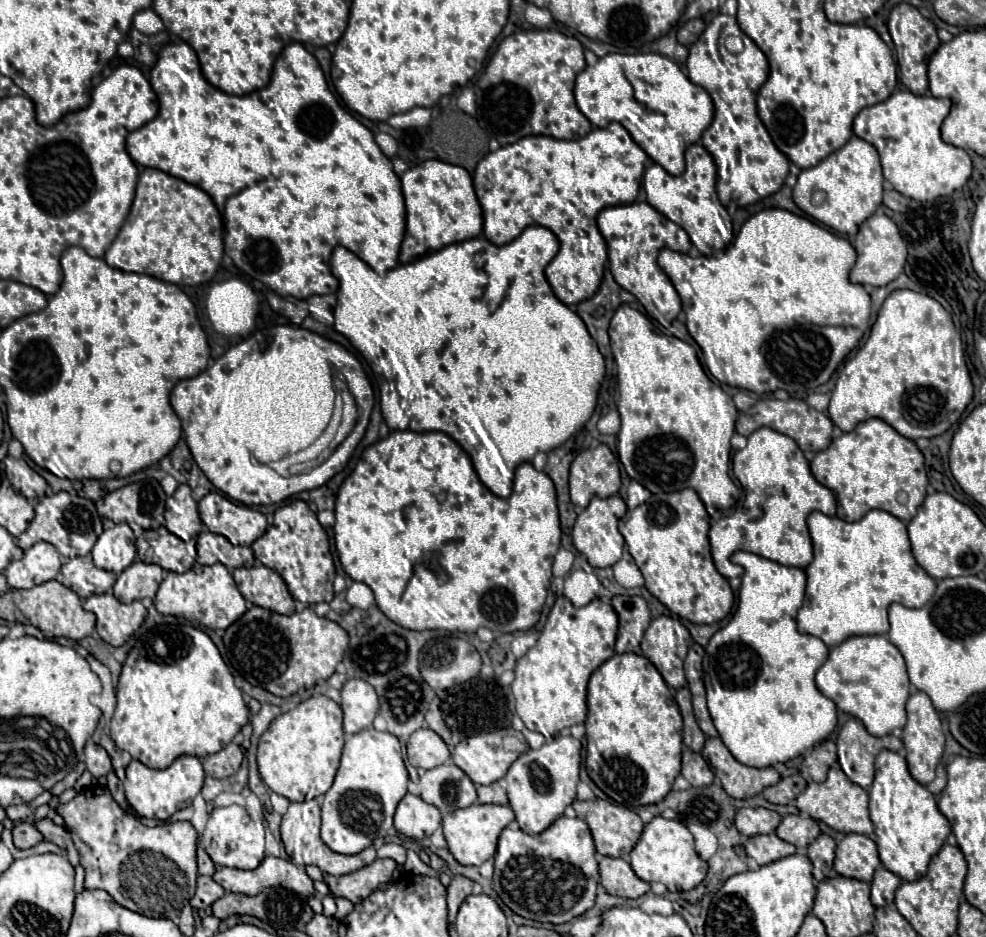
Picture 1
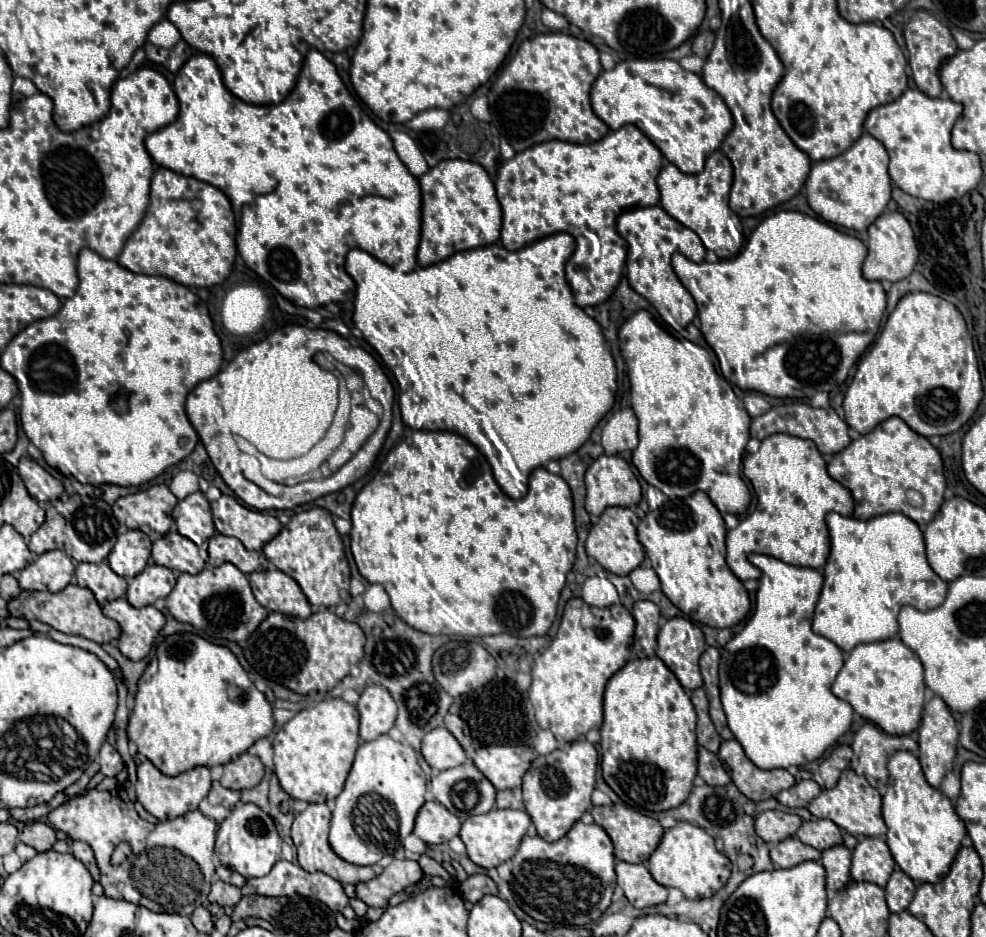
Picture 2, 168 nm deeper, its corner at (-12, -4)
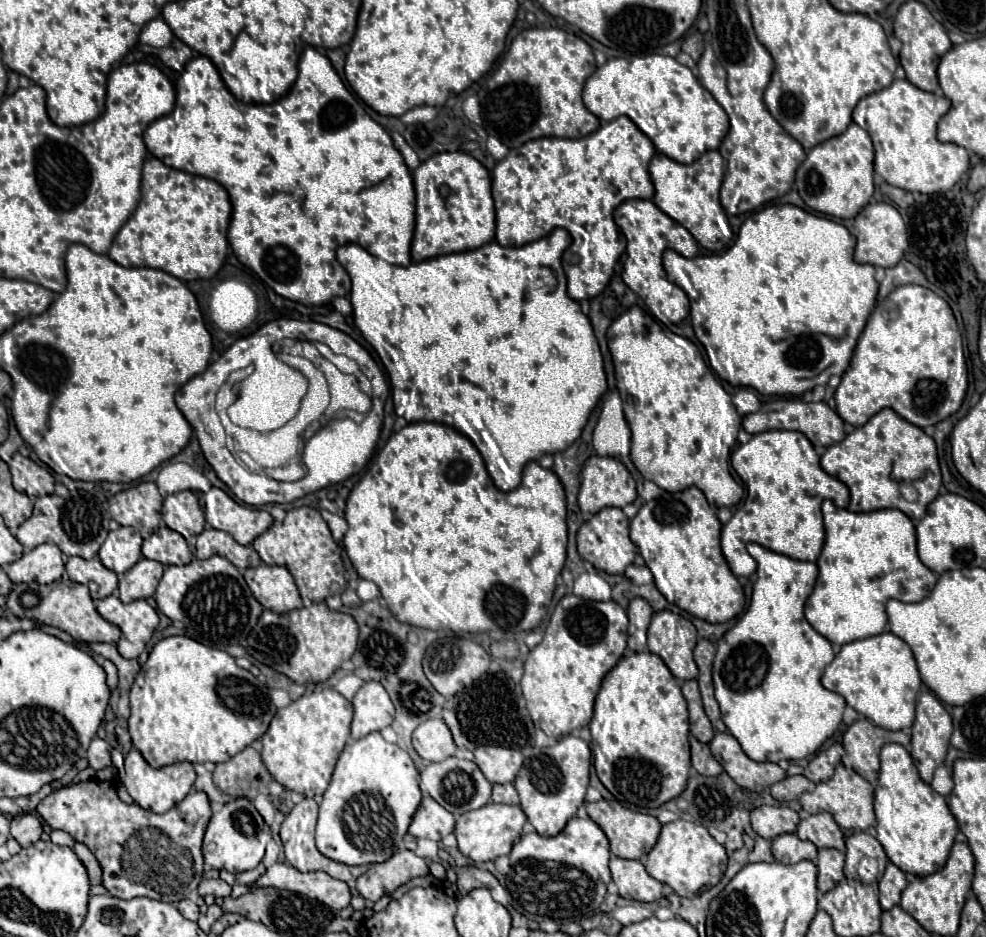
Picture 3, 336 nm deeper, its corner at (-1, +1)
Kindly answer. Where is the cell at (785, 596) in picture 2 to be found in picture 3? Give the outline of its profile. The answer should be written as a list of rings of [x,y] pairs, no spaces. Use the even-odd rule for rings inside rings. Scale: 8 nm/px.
[[[749,543],[747,551],[757,561],[757,581],[753,585],[753,597],[747,611],[741,615],[737,625],[723,635],[723,641],[731,649],[717,649],[713,663],[715,697],[721,707],[723,723],[749,759],[773,763],[781,759],[797,761],[813,755],[825,739],[835,733],[845,709],[845,699],[821,685],[823,669],[835,657],[831,643],[819,635],[803,615],[805,601],[817,579],[817,565],[779,555],[759,543]]]

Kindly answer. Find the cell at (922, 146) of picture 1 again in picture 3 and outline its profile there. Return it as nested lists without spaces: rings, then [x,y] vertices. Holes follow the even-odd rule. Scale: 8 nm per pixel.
[[[895,79],[889,87],[863,97],[853,111],[853,121],[873,139],[875,173],[889,185],[905,191],[927,195],[949,191],[969,169],[969,155],[963,147],[941,143],[935,137],[937,121],[949,111],[949,107],[951,101],[947,97],[921,91],[907,79]]]

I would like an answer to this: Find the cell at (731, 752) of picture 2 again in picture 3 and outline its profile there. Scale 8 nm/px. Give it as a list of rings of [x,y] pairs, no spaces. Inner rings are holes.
[[[715,733],[713,741],[709,743],[713,755],[723,765],[723,769],[749,791],[761,791],[765,787],[775,785],[777,781],[783,781],[787,773],[777,763],[757,763],[745,755],[739,741],[731,733]]]

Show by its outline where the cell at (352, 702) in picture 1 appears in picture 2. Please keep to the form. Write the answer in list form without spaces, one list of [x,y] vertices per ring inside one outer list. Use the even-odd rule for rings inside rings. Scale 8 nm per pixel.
[[[366,686],[356,704],[360,712],[360,738],[374,740],[386,734],[396,720],[396,702],[384,686]]]

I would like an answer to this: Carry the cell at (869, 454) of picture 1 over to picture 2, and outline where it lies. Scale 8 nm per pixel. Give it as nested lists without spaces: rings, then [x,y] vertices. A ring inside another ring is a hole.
[[[896,416],[880,422],[870,434],[860,436],[848,448],[834,454],[828,462],[828,474],[852,492],[856,502],[856,518],[902,512],[918,526],[924,526],[928,516],[940,508],[946,490],[940,452],[928,442],[928,438],[916,434],[904,420]],[[908,488],[918,490],[924,496],[922,508],[912,508],[906,502]]]

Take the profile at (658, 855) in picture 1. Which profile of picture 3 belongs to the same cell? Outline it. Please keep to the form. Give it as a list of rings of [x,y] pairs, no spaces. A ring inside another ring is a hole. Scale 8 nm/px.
[[[663,806],[656,809],[643,808],[643,813],[655,816],[662,825],[667,824],[663,825],[655,847],[645,857],[645,869],[651,877],[669,885],[681,897],[695,897],[711,885],[719,883],[727,869],[727,853],[725,847],[719,845],[703,825],[683,821],[679,815]]]

